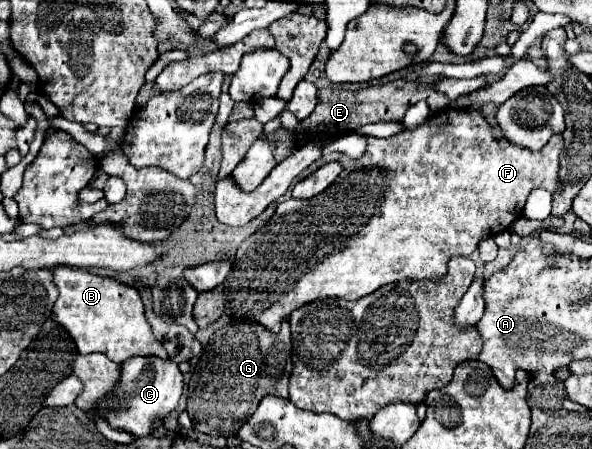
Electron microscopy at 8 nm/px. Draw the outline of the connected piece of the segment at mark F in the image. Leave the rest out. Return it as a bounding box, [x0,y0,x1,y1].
[223,109,565,331]

